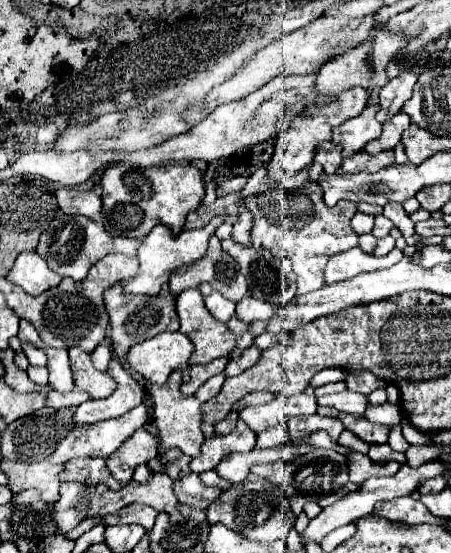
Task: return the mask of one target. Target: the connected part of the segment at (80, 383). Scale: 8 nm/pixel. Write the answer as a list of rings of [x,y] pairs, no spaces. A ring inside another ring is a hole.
[[[70,348],[70,364],[74,372],[74,384],[78,390],[86,390],[92,398],[108,398],[116,390],[116,382],[112,376],[98,372],[90,360],[90,354],[80,348]]]

